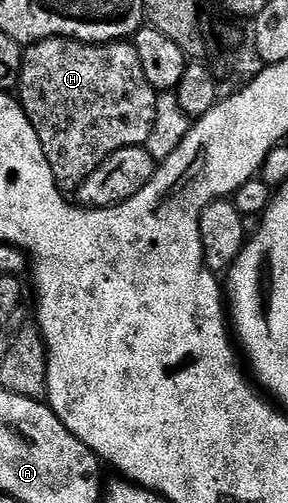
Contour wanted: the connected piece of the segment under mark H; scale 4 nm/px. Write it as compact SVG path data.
M40 39L23 52L23 74L17 84L17 98L25 109L37 137L45 149L45 157L55 174L55 182L64 188L78 188L105 157L117 149L141 147L149 141L157 117L159 95L145 81L141 57L137 57L134 42L80 43L77 39Z

